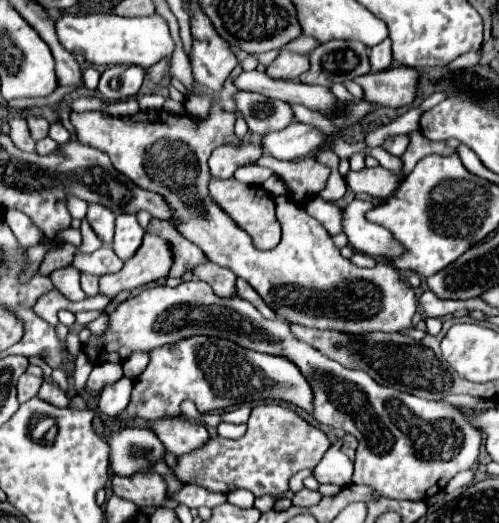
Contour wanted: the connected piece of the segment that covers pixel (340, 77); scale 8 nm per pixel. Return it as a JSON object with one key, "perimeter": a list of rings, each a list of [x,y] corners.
{"perimeter":[[[331,40],[309,52],[309,70],[299,76],[305,84],[331,86],[369,74],[369,48],[353,40]]]}

